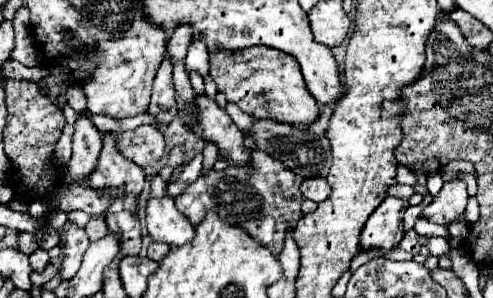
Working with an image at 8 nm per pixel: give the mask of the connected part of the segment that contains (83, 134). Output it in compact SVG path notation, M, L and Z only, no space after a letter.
M87 110L77 112L73 134L73 156L67 164L63 182L83 182L83 178L97 164L97 152L101 152L101 132L91 122Z

